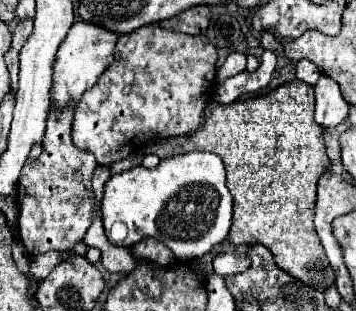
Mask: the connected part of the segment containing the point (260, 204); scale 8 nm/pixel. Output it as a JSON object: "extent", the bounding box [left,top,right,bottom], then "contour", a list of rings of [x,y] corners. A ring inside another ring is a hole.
{"extent":[145,80,335,292],"contour":[[[301,80],[287,82],[275,88],[269,94],[253,96],[245,100],[237,100],[229,106],[223,106],[215,100],[205,106],[205,122],[193,134],[177,136],[177,138],[157,138],[145,146],[147,152],[157,154],[161,160],[205,150],[221,156],[227,170],[227,188],[233,196],[233,224],[227,236],[229,244],[263,244],[273,254],[277,266],[303,284],[325,292],[335,284],[335,272],[325,256],[325,250],[319,242],[319,236],[313,226],[313,206],[317,202],[317,178],[331,170],[331,162],[325,154],[323,144],[323,128],[317,126],[313,118],[313,88]]]}

